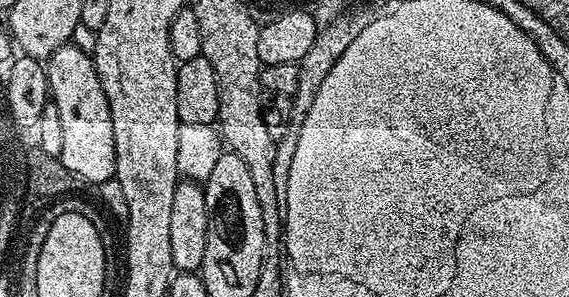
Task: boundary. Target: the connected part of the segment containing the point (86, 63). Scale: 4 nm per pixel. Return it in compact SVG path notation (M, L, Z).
M66 45L55 49L55 53L47 60L49 73L49 94L51 102L59 109L60 128L63 129L63 149L59 156L62 165L71 173L81 178L82 184L105 183L117 174L115 165L115 133L111 125L111 109L107 105L107 97L103 93L103 85L97 76L98 64L93 63L94 56L81 47Z

